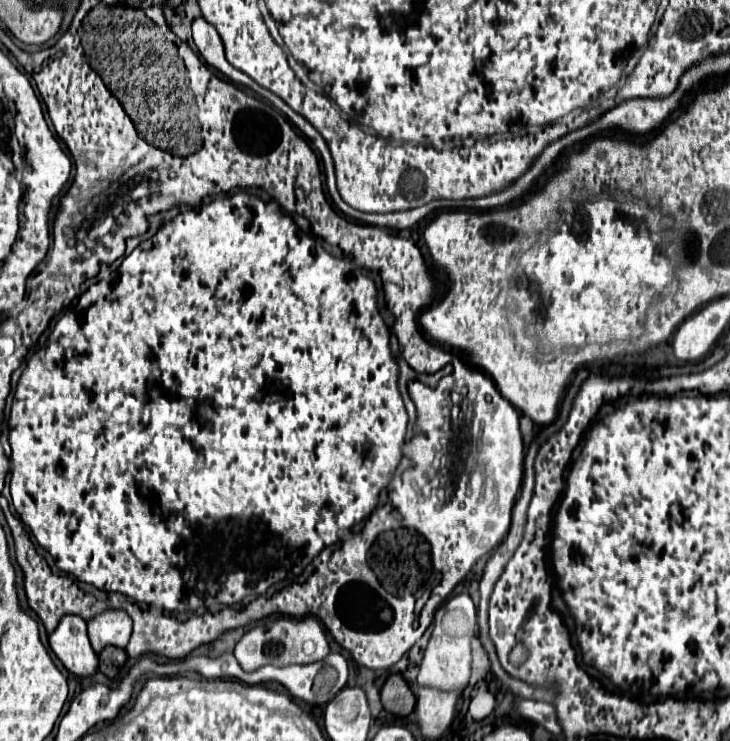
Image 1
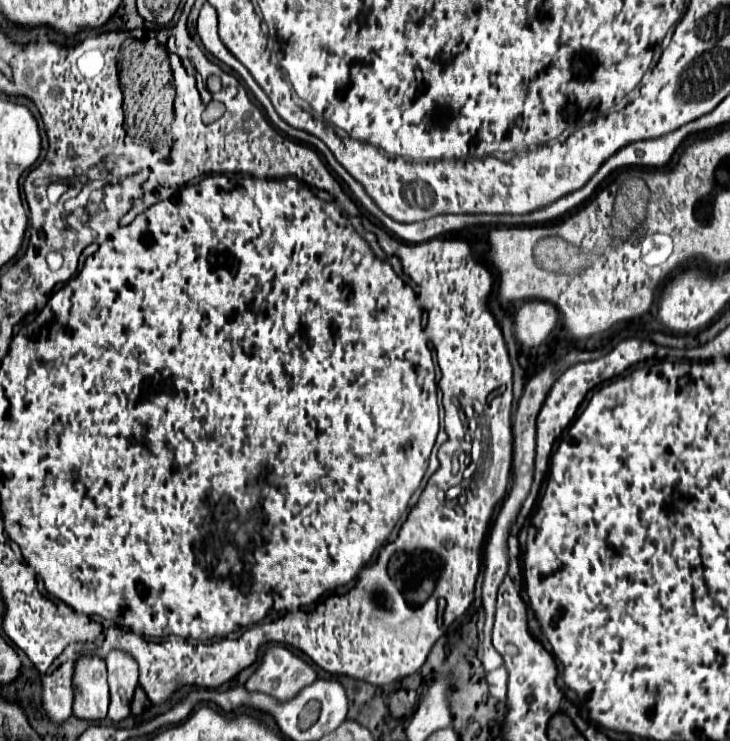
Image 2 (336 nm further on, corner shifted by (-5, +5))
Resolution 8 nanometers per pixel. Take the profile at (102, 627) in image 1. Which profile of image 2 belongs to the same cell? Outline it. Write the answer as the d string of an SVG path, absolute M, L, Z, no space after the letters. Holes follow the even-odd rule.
M110 650L106 656L108 684L110 684L110 710L108 718L114 722L130 714L134 688L138 686L138 664L124 650Z

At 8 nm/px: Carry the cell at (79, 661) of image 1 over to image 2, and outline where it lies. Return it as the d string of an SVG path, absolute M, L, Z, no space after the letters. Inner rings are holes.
M80 656L72 676L74 716L84 720L102 720L108 712L106 664L100 656Z

